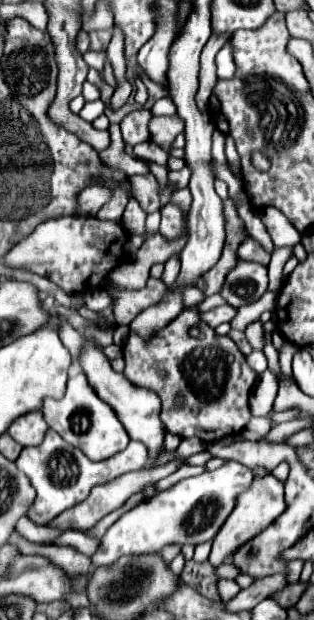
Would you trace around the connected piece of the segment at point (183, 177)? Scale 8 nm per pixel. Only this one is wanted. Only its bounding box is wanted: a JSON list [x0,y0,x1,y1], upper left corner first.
[168,165,191,187]

